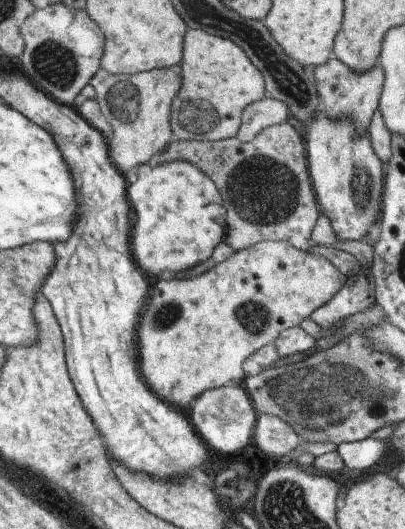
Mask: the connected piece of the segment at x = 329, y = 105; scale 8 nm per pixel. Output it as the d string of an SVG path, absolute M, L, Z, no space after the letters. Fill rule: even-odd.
M330 56L323 65L315 67L314 78L315 89L323 106L322 111L332 118L348 115L353 120L357 133L366 131L372 113L377 109L377 102L384 84L381 66L375 64L365 71L353 71L334 56Z

